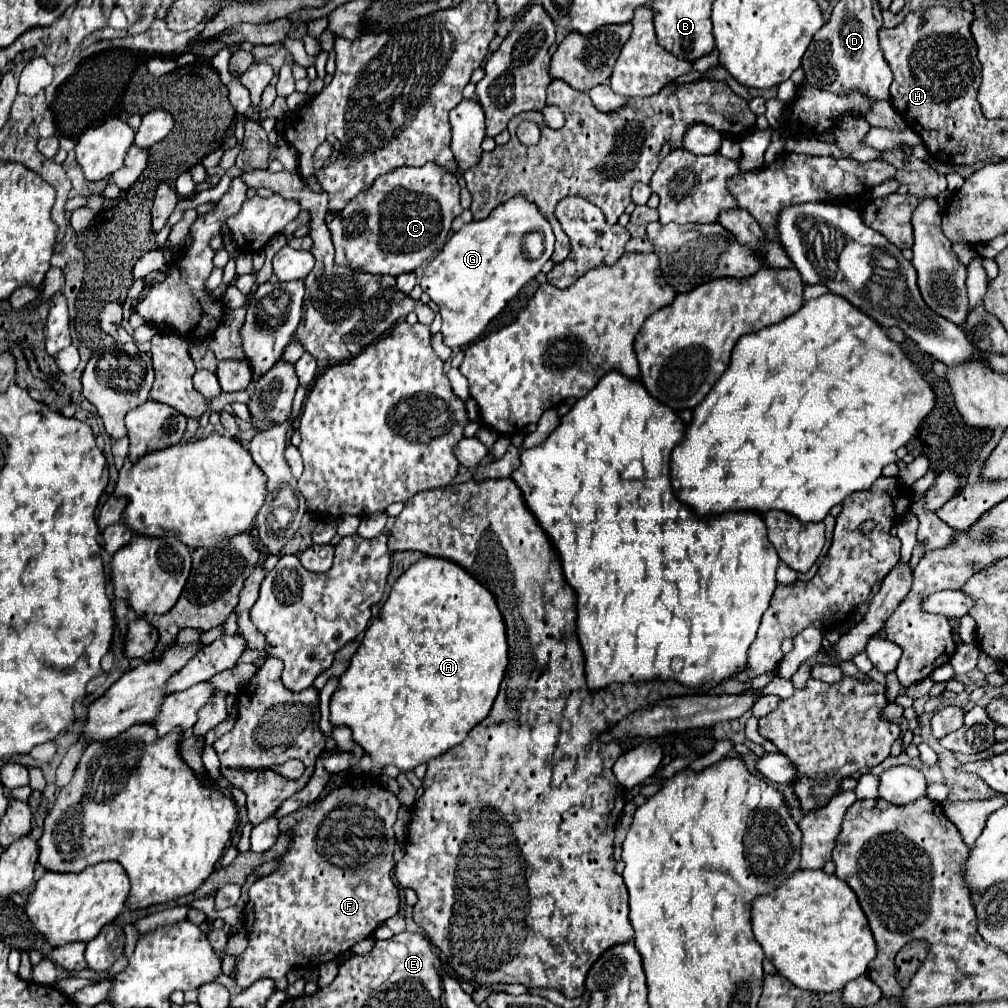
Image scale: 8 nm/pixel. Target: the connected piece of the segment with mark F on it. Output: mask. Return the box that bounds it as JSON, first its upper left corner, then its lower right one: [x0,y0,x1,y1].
[236,779,400,991]

